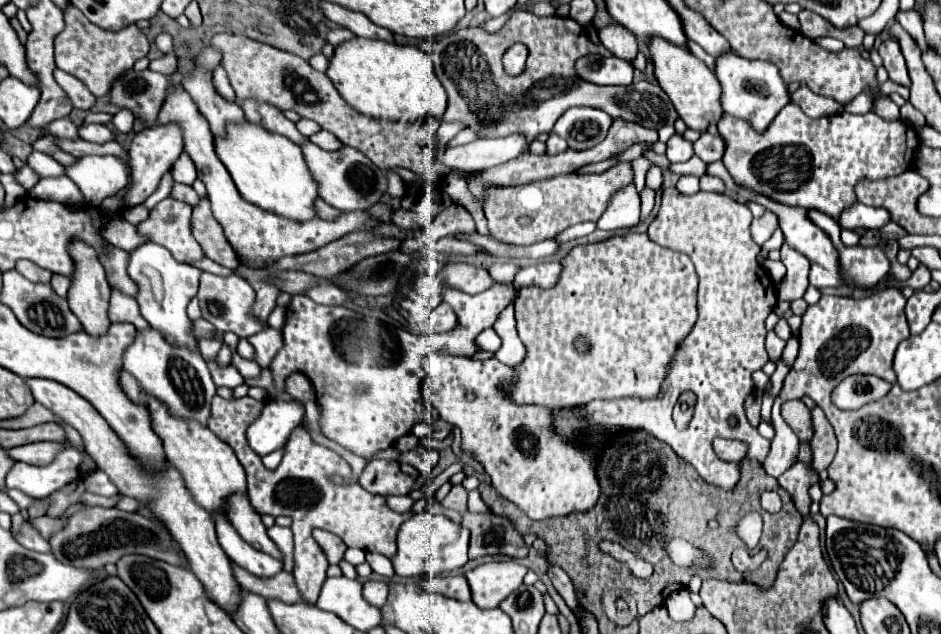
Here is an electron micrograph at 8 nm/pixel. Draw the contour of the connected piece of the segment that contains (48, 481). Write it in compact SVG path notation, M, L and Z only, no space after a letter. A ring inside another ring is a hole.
M65 441L60 454L48 466L33 466L16 462L6 475L6 488L16 489L30 498L46 498L54 490L68 486L68 482L80 480L80 464L84 462L84 452Z

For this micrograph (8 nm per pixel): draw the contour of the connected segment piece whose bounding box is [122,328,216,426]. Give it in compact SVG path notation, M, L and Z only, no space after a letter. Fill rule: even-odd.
M146 328L136 332L134 342L124 352L122 364L138 380L146 394L162 400L170 408L170 414L178 418L192 418L206 426L210 416L210 400L216 394L216 386L212 382L208 364L200 354L186 350L186 346L174 346L172 342L166 342L158 330Z

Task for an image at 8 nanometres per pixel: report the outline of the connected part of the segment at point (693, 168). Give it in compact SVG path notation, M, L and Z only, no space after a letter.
M694 155L690 160L688 160L688 162L670 164L670 166L668 166L668 170L670 170L672 174L678 174L678 176L695 175L701 177L706 172L706 164Z

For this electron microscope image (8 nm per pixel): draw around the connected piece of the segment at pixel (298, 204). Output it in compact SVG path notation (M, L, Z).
M246 120L242 124L226 126L226 136L214 138L214 150L228 168L244 200L296 222L306 222L316 216L314 200L318 196L318 186L310 176L298 144Z

